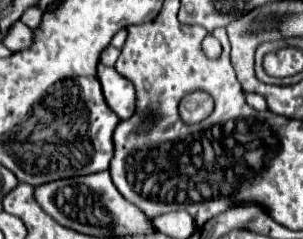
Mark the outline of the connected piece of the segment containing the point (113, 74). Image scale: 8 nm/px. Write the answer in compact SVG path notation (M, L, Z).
M102 63L98 65L98 81L102 85L102 93L104 93L108 107L120 119L132 117L134 107L136 107L134 85L128 79L124 79L114 67L106 67Z

